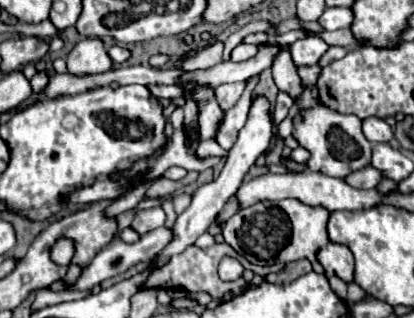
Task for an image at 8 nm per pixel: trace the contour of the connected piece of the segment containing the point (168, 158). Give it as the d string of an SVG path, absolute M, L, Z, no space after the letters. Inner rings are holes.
M176 124L176 132L172 136L172 142L166 148L166 152L158 160L154 160L154 164L150 166L148 180L154 180L154 178L162 176L172 166L180 166L180 168L186 168L186 170L204 172L204 170L215 167L222 159L222 157L212 156L204 160L198 160L196 156L192 156L188 152L188 148L186 148L186 138L182 134L182 124Z

